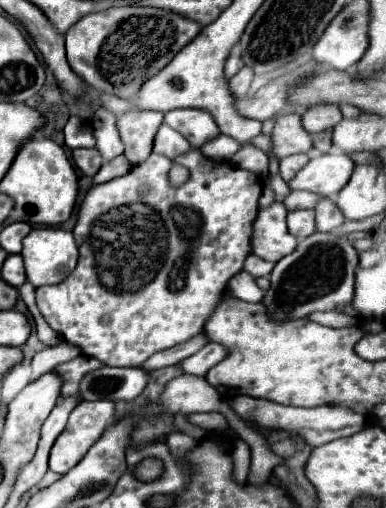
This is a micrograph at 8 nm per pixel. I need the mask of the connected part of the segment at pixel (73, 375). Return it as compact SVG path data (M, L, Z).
M77 356L77 358L69 360L69 362L63 362L63 364L55 366L53 370L63 378L61 398L77 396L77 388L79 388L81 378L83 378L87 372L91 372L91 370L95 370L95 368L99 368L99 366L103 366L103 364L101 364L99 360L89 358L89 356Z

